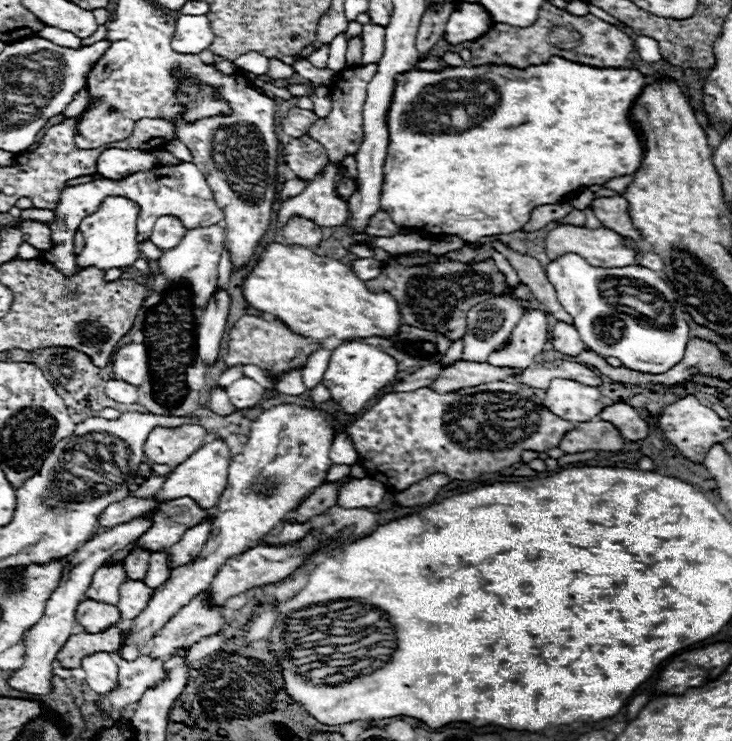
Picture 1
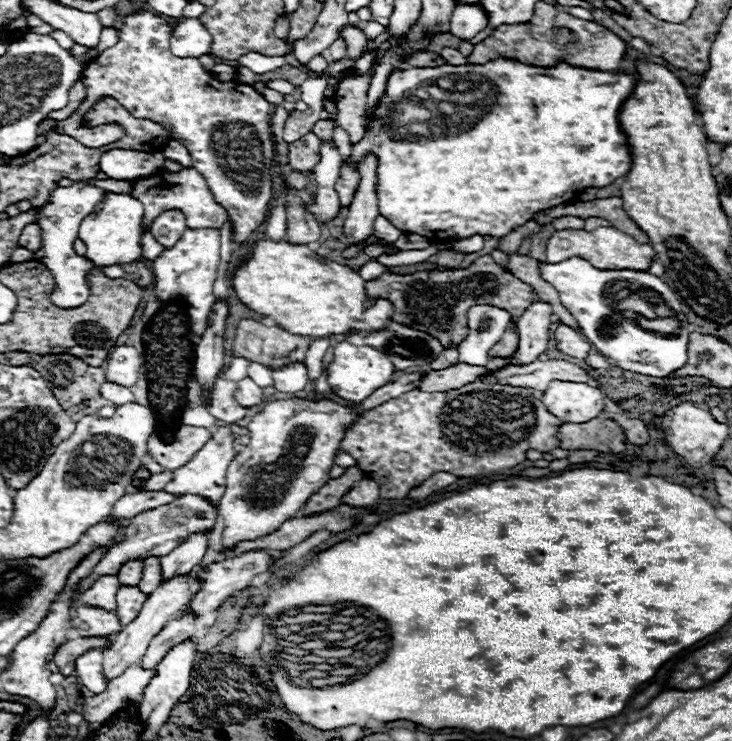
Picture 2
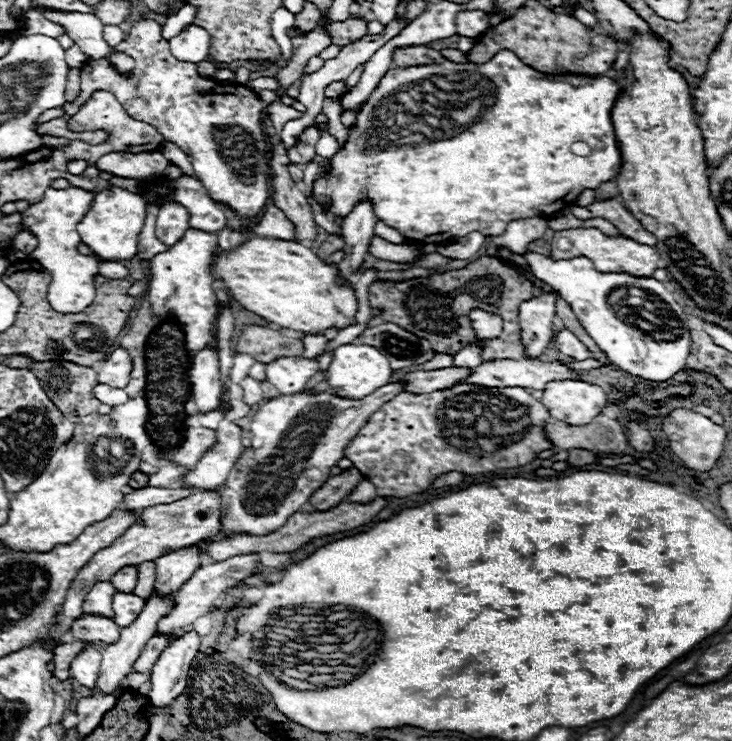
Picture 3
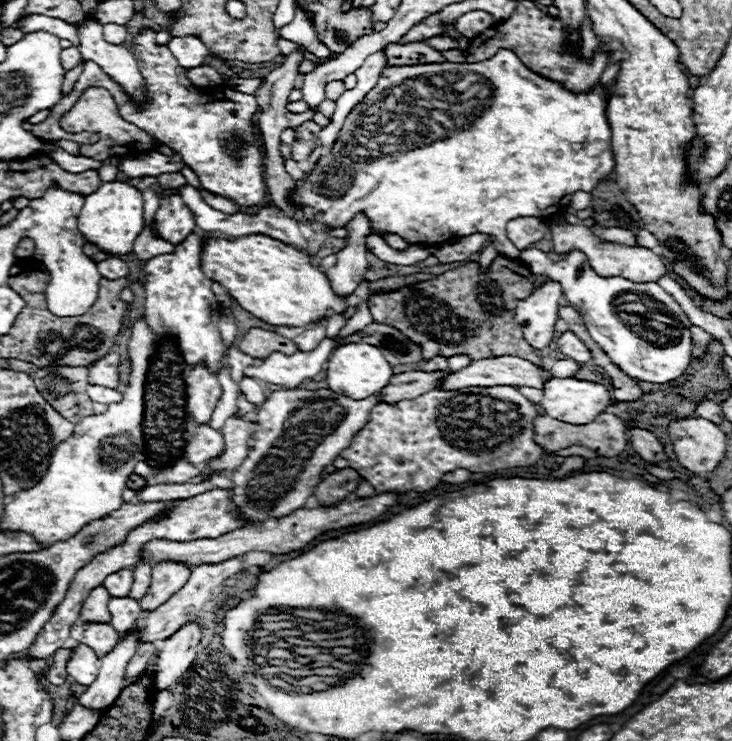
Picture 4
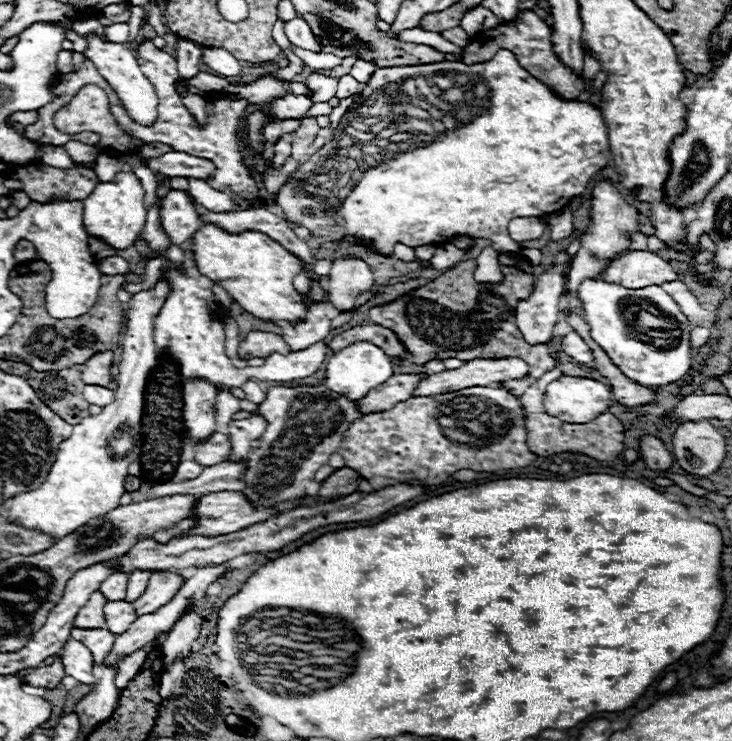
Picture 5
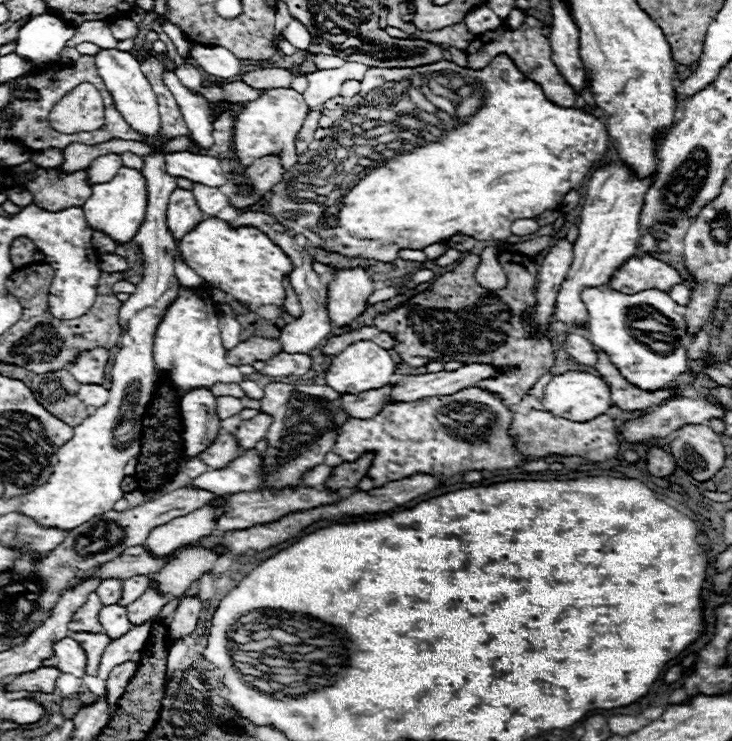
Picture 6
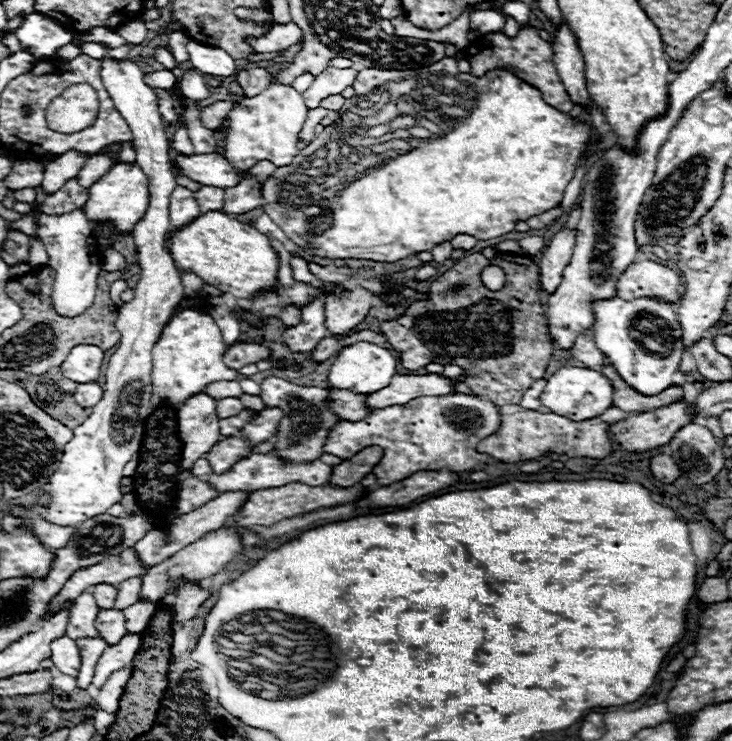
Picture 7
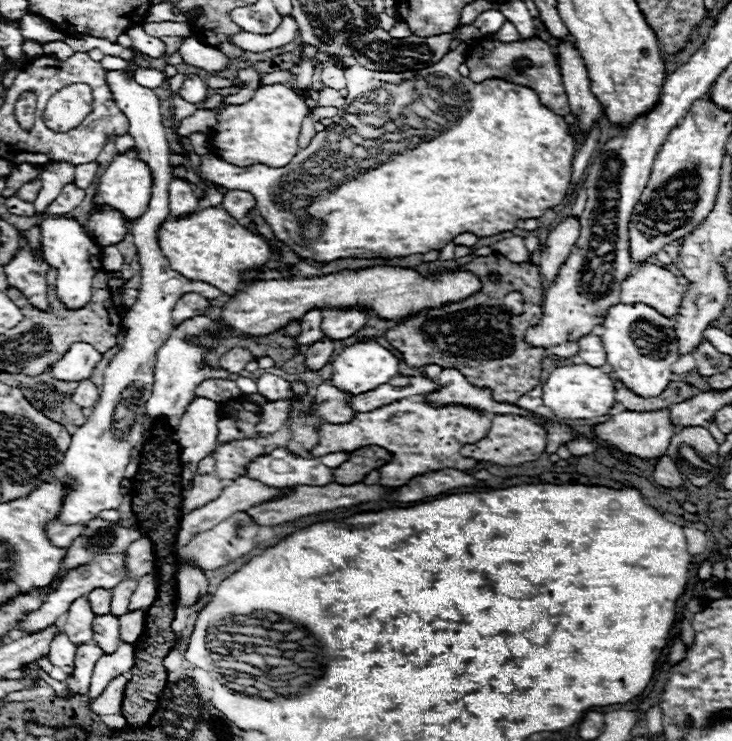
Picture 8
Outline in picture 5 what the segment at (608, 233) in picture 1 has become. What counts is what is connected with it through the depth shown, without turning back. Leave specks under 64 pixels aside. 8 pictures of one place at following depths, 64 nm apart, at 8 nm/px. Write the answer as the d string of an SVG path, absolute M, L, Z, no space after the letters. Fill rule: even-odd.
M568 210L556 212L546 220L548 228L550 228L550 236L554 242L560 242L564 238L570 238L576 234L576 228L572 226L572 214ZM628 250L604 268L602 278L606 282L622 282L630 288L642 288L678 280L678 274L668 262L650 250Z

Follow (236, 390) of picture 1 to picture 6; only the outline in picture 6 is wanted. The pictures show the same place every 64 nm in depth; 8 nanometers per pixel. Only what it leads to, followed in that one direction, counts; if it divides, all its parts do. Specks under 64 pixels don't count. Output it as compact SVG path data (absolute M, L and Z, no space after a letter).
M244 380L240 386L242 386L242 390L246 392L246 396L248 396L248 398L260 400L260 398L264 396L264 390L262 390L262 388L260 388L256 382L252 382L252 380Z

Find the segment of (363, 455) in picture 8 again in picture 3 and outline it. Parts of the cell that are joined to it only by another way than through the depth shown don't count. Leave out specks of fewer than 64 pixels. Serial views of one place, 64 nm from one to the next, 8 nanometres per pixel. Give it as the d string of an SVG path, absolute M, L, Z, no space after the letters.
M348 468L338 476L330 476L328 482L312 494L312 498L310 498L312 508L330 510L330 508L338 506L338 502L342 502L354 490L354 486L358 482L362 482L362 474L356 468Z

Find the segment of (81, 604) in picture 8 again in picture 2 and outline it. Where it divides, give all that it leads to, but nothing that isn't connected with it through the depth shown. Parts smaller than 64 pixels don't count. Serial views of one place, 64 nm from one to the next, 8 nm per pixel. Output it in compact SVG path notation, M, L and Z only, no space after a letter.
M118 574L100 576L94 582L94 586L82 594L82 600L84 600L84 604L90 604L90 606L102 606L106 610L114 610L116 608L116 592L118 592L118 588L120 588Z

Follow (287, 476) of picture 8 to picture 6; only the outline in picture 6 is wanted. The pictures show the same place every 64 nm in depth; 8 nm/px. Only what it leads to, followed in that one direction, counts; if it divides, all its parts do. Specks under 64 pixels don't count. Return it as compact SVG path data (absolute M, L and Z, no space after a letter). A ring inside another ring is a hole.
M252 452L238 456L230 464L216 468L216 470L206 470L198 478L190 482L192 488L200 490L210 490L212 494L228 494L228 492L250 492L256 490L262 482L258 478L260 474L260 458ZM322 464L322 466L316 466L314 470L310 470L310 474L304 476L304 482L310 484L310 486L320 486L326 482L326 478L332 474L332 468Z

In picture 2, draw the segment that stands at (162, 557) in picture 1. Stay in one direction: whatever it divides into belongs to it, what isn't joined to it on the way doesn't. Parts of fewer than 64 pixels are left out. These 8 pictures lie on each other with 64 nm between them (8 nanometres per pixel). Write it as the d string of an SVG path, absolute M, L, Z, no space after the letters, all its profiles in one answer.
M150 556L146 558L146 566L142 572L142 580L140 580L140 590L146 590L146 594L154 592L158 586L162 584L162 568L160 568L160 558L158 556Z

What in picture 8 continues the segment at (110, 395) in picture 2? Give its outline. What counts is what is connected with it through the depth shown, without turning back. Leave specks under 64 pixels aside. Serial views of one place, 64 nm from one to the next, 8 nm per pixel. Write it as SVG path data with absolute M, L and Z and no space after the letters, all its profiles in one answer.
M84 380L78 384L78 388L72 394L72 402L76 402L82 408L92 408L100 398L100 388L96 384L92 384L90 380Z

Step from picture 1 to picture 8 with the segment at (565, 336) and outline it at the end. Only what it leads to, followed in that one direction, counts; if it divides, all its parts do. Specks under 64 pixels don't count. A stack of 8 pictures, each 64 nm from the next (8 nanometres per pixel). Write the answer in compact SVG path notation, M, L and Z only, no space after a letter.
M586 334L578 340L578 358L594 368L600 368L606 364L606 352L600 344L600 338L596 334Z

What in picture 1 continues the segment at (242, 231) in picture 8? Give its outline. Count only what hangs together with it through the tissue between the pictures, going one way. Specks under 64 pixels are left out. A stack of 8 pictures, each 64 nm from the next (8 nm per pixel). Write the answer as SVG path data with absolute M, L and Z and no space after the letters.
M268 244L246 278L242 292L250 306L282 318L290 330L314 340L326 340L328 336L344 342L364 342L372 336L392 338L402 326L398 302L390 294L370 292L346 264L318 256L304 246Z

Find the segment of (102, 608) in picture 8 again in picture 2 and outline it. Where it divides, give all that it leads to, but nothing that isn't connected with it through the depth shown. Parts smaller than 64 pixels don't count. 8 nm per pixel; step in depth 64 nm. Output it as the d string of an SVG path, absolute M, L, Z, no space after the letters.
M142 558L128 560L128 562L120 568L120 572L118 572L120 584L126 584L126 586L138 584L140 578L142 578L142 568L144 568L144 560L142 560Z

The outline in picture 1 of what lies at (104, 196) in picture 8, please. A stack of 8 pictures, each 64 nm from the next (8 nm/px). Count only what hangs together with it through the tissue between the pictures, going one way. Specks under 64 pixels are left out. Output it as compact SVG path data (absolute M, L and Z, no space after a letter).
M110 196L104 200L102 208L82 220L79 228L84 237L84 250L76 254L76 266L80 270L84 268L98 268L98 270L110 270L110 268L126 268L136 262L140 256L138 242L136 242L136 220L138 220L138 206L126 198Z

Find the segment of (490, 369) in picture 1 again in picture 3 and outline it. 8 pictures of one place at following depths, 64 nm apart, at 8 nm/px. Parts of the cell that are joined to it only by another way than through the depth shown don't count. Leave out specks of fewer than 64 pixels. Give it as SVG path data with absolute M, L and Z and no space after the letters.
M442 368L442 370L432 370L432 372L410 372L406 374L406 390L414 394L424 394L424 392L434 392L434 390L446 390L452 386L458 386L460 380L468 378L472 374L470 368Z

